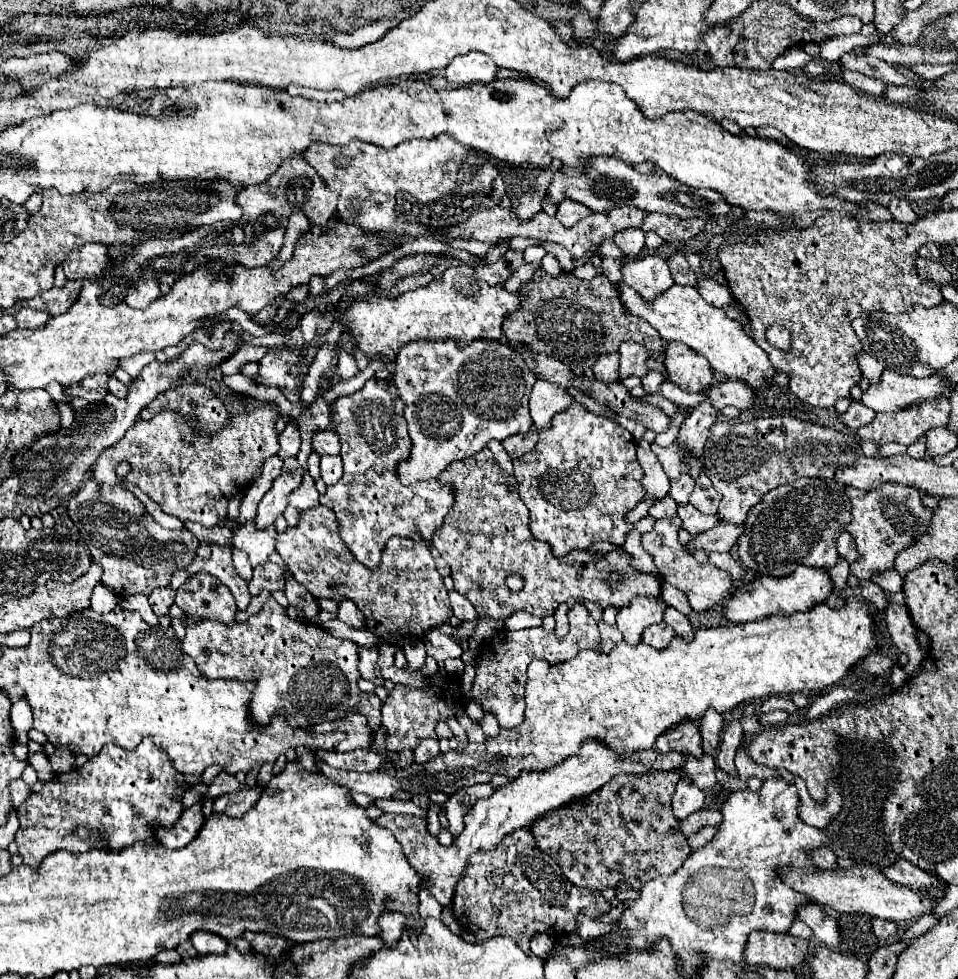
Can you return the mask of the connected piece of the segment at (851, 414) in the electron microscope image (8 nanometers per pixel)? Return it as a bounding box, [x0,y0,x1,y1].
[839,400,875,430]

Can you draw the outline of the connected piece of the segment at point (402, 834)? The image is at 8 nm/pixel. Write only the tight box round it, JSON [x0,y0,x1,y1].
[377,742,685,906]

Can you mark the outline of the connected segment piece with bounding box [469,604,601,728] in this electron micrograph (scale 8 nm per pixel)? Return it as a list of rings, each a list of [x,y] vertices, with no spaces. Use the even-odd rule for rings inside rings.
[[[577,604],[571,608],[569,624],[571,630],[567,636],[557,638],[553,632],[545,632],[543,628],[527,628],[519,632],[501,632],[495,638],[491,638],[487,644],[481,646],[481,652],[477,656],[475,664],[475,680],[469,690],[469,698],[481,702],[481,708],[489,714],[493,714],[499,722],[501,728],[515,728],[523,722],[526,704],[523,700],[525,696],[525,685],[527,682],[527,666],[531,660],[545,660],[551,666],[559,662],[567,662],[579,654],[579,650],[589,648],[601,652],[599,646],[599,630],[591,614],[583,604]]]

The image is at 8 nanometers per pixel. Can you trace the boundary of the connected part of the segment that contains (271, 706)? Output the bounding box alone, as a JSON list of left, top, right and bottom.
[183,598,381,734]

